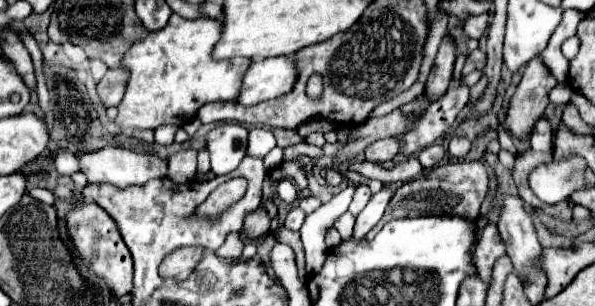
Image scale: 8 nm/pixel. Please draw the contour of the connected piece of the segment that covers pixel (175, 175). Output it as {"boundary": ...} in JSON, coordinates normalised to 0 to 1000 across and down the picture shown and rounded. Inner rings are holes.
{"boundary":[[[309,487],[282,520],[282,578],[292,598],[313,598],[329,572],[329,493]]]}

